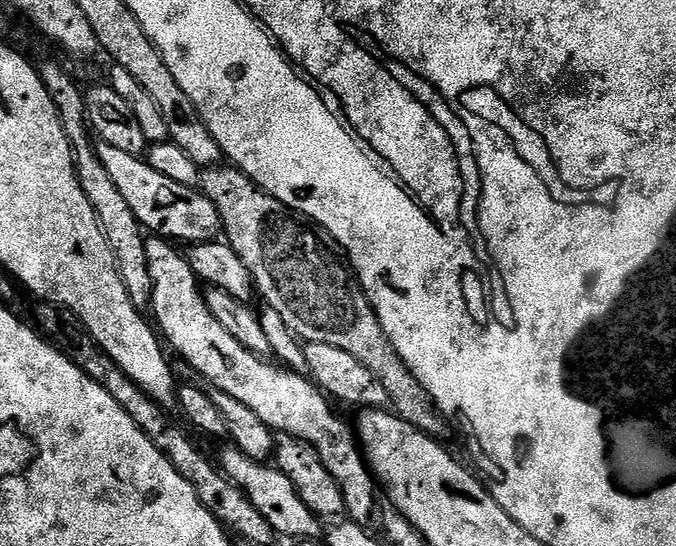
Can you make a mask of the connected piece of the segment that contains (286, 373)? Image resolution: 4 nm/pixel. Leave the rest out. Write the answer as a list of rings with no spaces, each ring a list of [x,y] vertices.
[[[148,238],[145,239],[144,245],[150,266],[150,278],[152,279],[150,312],[156,315],[155,327],[162,333],[163,339],[167,341],[170,348],[170,343],[172,343],[173,350],[181,352],[188,359],[189,366],[194,371],[201,372],[213,384],[211,387],[215,391],[230,394],[230,398],[238,398],[238,402],[250,406],[250,410],[254,410],[254,414],[258,414],[258,418],[262,418],[262,422],[267,428],[271,428],[273,433],[285,432],[294,438],[306,441],[318,454],[318,458],[322,458],[326,470],[330,470],[330,474],[334,474],[334,478],[342,490],[347,519],[360,524],[363,528],[371,529],[372,523],[375,520],[377,523],[378,520],[378,512],[376,516],[376,488],[378,489],[378,484],[360,451],[353,429],[349,425],[347,428],[336,417],[335,410],[331,408],[333,405],[330,403],[329,397],[321,392],[307,375],[294,372],[279,363],[269,362],[265,357],[256,356],[250,350],[246,350],[246,346],[242,346],[242,342],[238,342],[238,338],[234,338],[234,334],[230,334],[230,330],[226,330],[226,326],[222,326],[222,322],[218,322],[218,318],[214,318],[214,314],[210,314],[204,301],[201,281],[197,280],[195,274],[192,273],[192,267],[188,265],[187,259],[181,253],[179,256],[172,249],[175,247],[169,241],[163,238]]]

